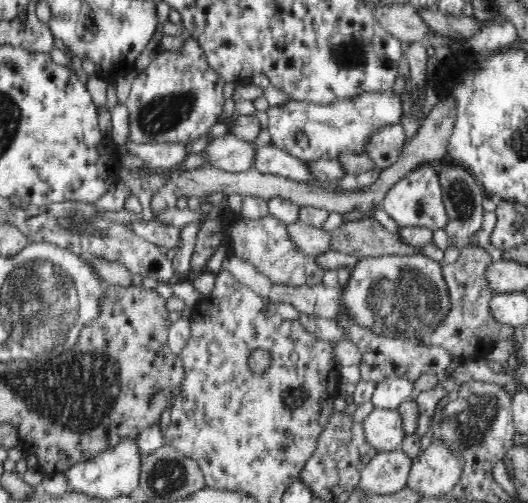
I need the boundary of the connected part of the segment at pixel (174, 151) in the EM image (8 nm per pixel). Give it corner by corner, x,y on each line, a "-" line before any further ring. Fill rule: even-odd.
129,141
123,150
130,151
156,170
176,168
188,158
182,143
136,144

